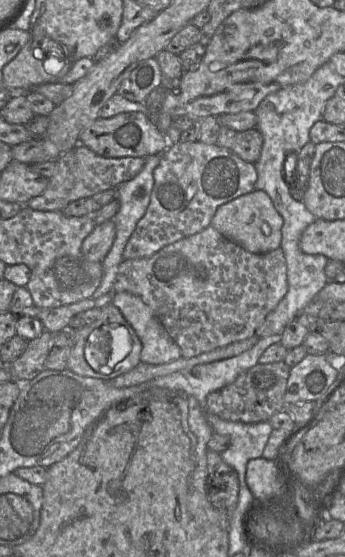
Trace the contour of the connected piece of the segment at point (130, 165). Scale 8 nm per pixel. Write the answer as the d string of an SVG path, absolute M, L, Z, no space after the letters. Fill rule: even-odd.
M78 144L57 159L57 172L49 179L45 191L25 205L36 211L63 211L71 202L89 198L99 192L117 189L122 183L133 179L144 167L146 158L104 158L91 149Z

